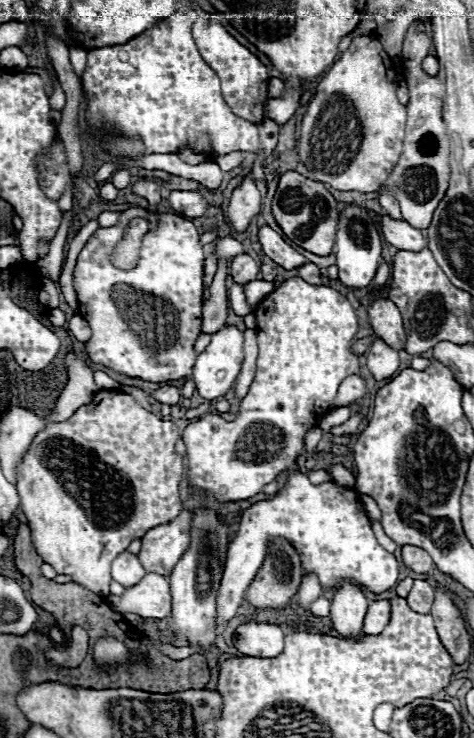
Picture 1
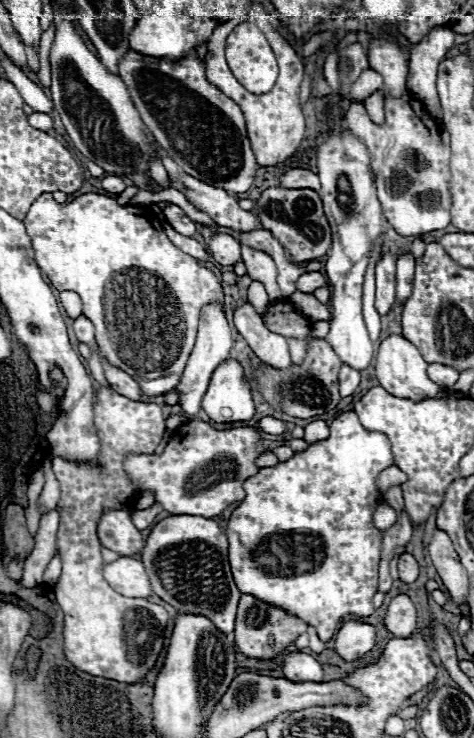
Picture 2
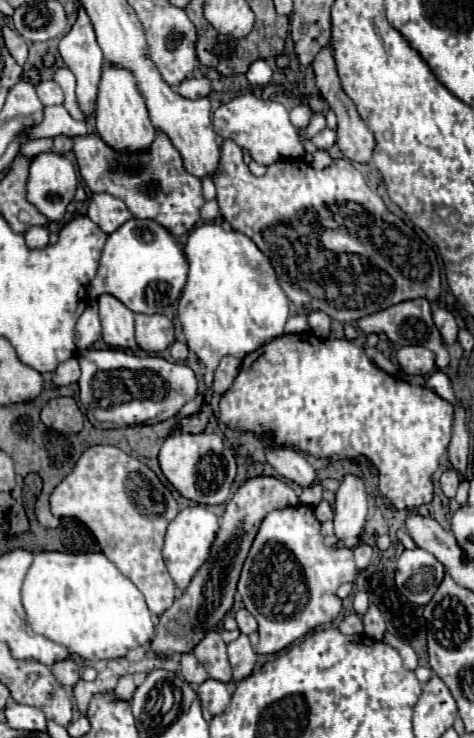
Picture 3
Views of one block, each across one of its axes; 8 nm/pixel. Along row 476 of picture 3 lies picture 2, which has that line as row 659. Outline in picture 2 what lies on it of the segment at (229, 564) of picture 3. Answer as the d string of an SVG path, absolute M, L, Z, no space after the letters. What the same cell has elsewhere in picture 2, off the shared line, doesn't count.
M242 594L240 604L238 604L238 616L236 616L236 628L234 628L234 642L238 652L242 652L248 658L256 658L256 660L274 660L280 654L288 654L290 644L296 642L296 638L300 634L306 632L306 624L294 616L290 616L288 612L270 606L262 600L256 600L254 596Z

